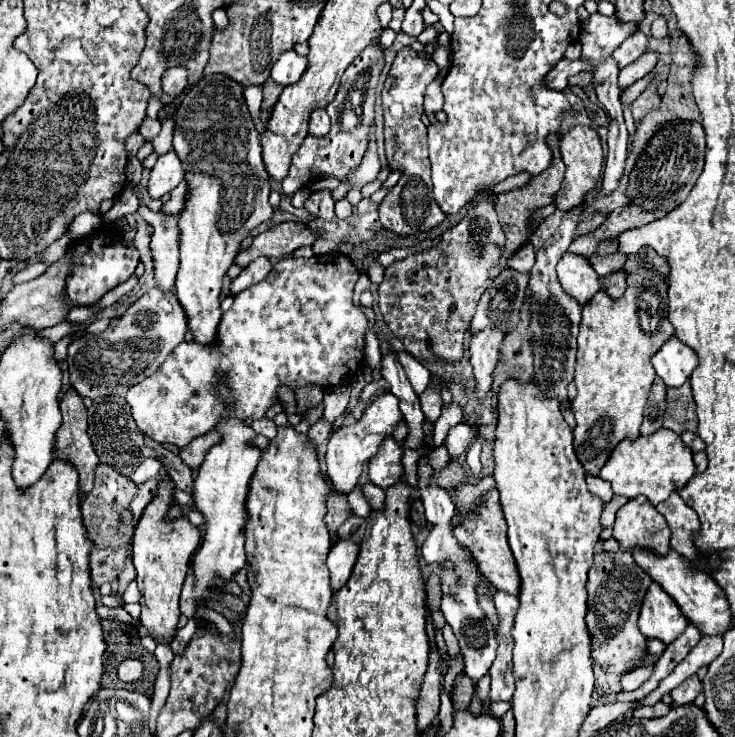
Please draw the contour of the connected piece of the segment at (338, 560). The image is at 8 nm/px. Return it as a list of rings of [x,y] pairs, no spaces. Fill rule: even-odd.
[[[340,540],[336,546],[330,548],[328,552],[328,570],[330,570],[330,584],[332,590],[338,590],[346,584],[346,580],[352,574],[352,568],[356,564],[360,546],[352,540]]]

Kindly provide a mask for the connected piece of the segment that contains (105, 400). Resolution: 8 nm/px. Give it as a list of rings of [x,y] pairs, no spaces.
[[[102,396],[100,400],[92,400],[88,408],[88,436],[94,444],[94,450],[100,462],[116,468],[116,472],[128,476],[138,464],[146,458],[164,458],[166,450],[162,444],[150,440],[140,432],[136,422],[132,420],[132,410],[122,396]]]

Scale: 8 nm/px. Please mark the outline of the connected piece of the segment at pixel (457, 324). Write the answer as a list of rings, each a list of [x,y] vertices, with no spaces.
[[[474,200],[468,214],[442,234],[438,246],[406,256],[386,268],[384,280],[378,286],[380,312],[392,334],[404,344],[406,352],[430,362],[438,358],[458,362],[462,358],[464,334],[484,288],[492,282],[488,272],[498,264],[504,240],[494,200]]]

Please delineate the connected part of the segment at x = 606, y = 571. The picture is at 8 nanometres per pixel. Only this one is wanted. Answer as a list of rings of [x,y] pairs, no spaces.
[[[598,552],[594,554],[594,564],[588,572],[588,628],[592,634],[592,658],[606,672],[624,674],[632,666],[640,664],[646,652],[646,638],[636,628],[636,618],[640,614],[640,604],[652,580],[638,568],[630,552]]]

